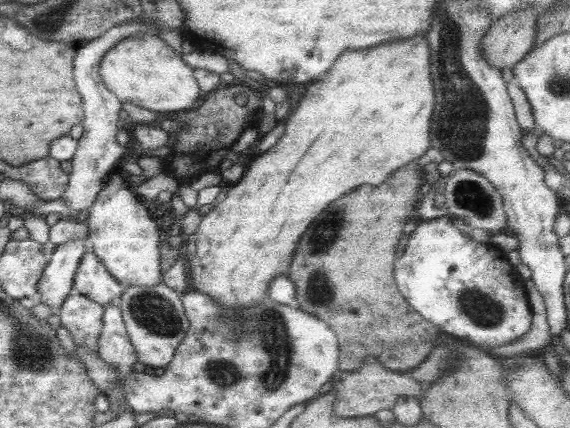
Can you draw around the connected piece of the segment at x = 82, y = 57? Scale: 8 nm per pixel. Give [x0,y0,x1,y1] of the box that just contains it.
[60,18,171,212]

